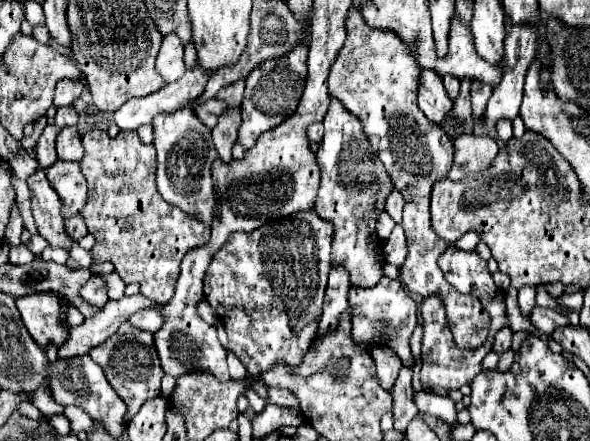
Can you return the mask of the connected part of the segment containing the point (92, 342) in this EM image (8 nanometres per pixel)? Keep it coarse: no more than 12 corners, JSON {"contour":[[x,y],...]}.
{"contour":[[142,293],[108,301],[70,331],[58,359],[86,355],[128,317],[162,305]]}

